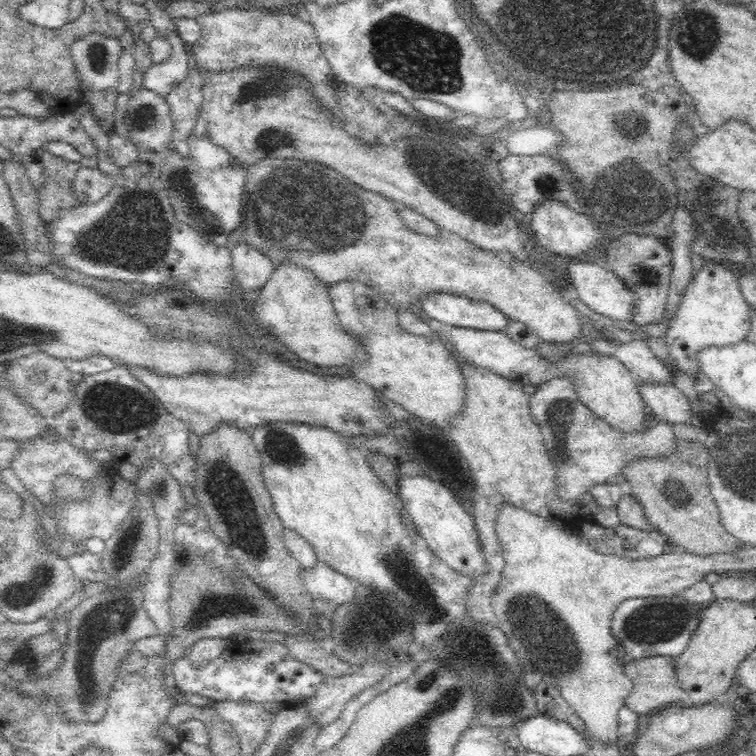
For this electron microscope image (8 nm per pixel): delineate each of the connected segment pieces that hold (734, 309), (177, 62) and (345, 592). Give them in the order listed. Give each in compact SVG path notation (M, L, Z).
M706 262L706 266L696 272L694 280L688 282L678 310L674 312L672 326L664 336L666 350L676 364L678 374L698 376L698 352L708 346L732 346L746 342L752 332L752 304L744 298L738 284L738 274L732 268Z
M176 30L168 34L168 42L172 44L170 58L162 64L154 64L152 68L148 68L142 80L144 88L150 88L164 98L172 90L174 82L182 82L186 78L186 72L192 64L192 60L188 60L188 46L180 40Z
M316 560L316 564L310 570L302 570L302 580L306 584L308 594L316 602L316 610L332 622L332 614L340 604L354 602L356 584L346 574L340 574L332 570L328 564Z

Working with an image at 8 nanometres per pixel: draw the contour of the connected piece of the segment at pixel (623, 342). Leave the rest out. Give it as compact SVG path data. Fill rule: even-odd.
M620 338L620 342L614 342L614 346L614 358L624 362L636 380L646 380L650 384L672 384L674 370L662 358L656 358L646 342Z

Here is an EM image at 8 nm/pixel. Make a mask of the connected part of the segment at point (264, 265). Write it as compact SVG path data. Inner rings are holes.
M234 242L230 252L232 252L232 268L238 286L244 292L262 290L276 270L272 262L264 258L256 248L246 246L244 242Z

